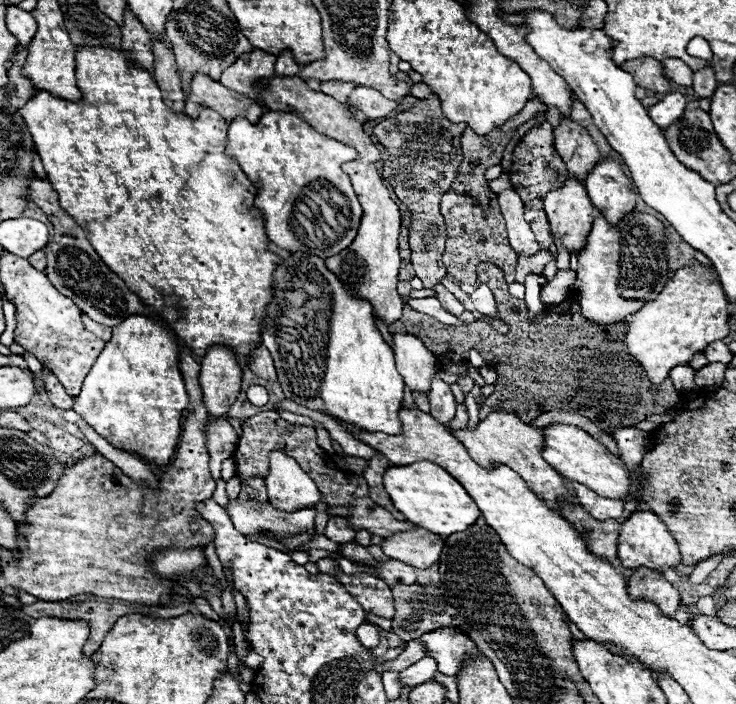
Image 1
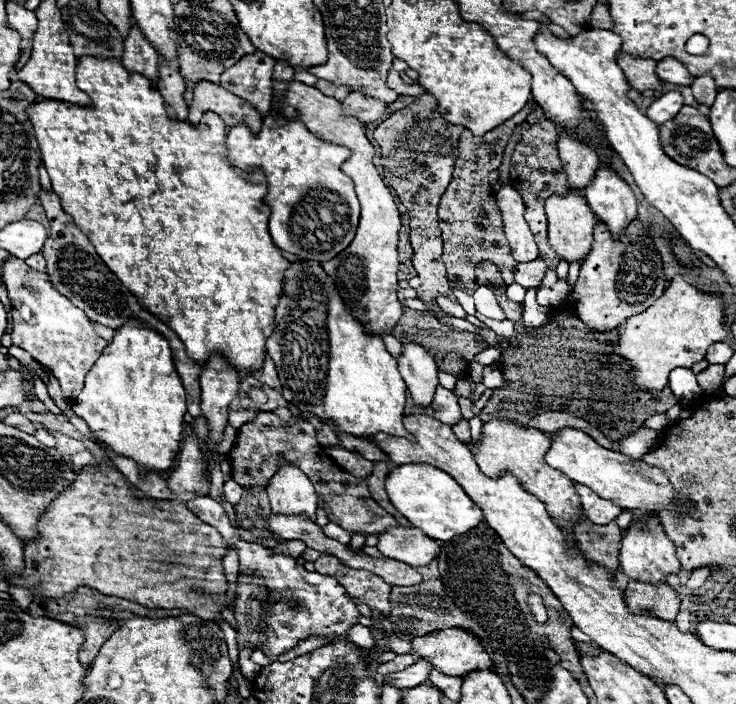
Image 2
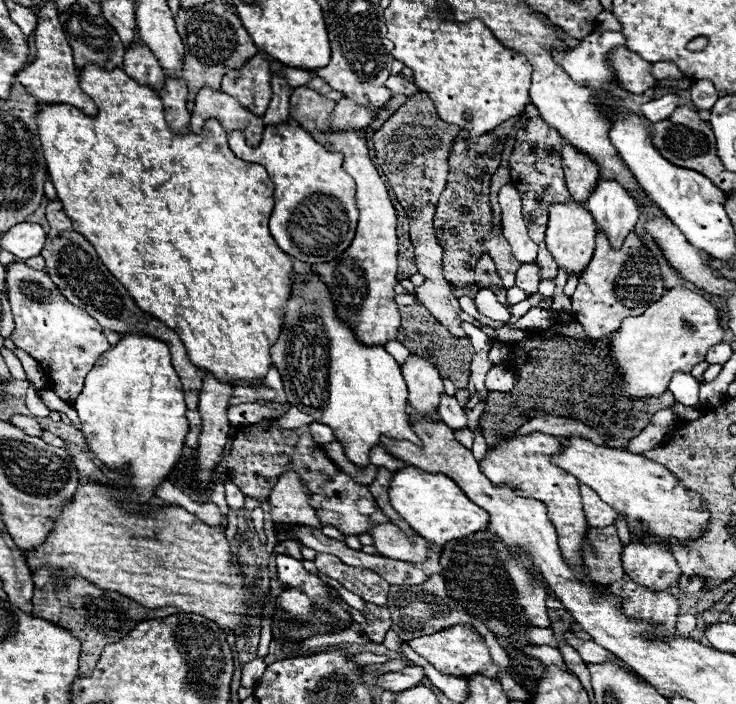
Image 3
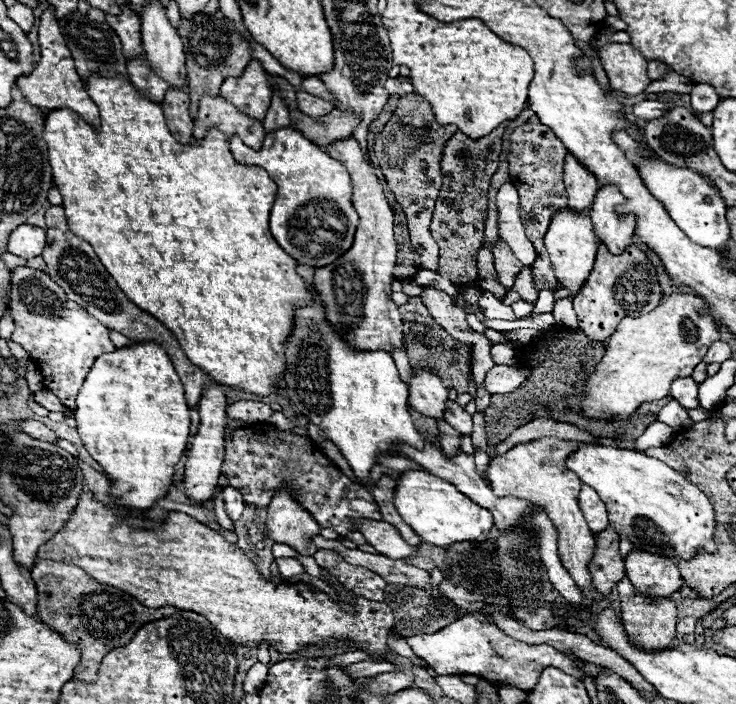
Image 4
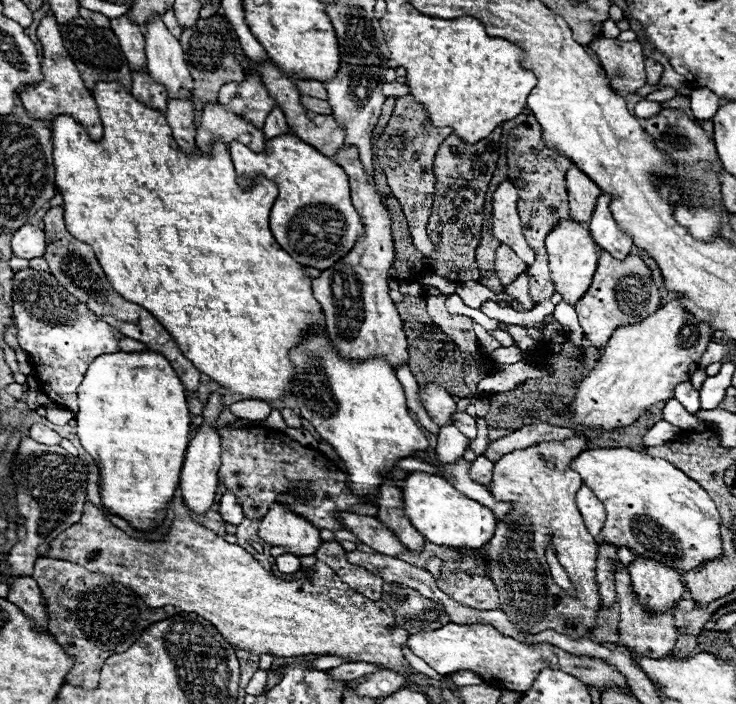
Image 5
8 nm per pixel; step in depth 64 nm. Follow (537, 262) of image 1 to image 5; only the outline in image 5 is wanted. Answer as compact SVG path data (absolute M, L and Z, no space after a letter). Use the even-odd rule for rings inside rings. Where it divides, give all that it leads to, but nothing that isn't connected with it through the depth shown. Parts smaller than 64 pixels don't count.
M520 274L512 284L504 286L504 292L510 294L512 300L516 300L518 304L522 304L524 310L534 308L534 302L532 302L530 296L528 296L528 276L526 276L526 274Z

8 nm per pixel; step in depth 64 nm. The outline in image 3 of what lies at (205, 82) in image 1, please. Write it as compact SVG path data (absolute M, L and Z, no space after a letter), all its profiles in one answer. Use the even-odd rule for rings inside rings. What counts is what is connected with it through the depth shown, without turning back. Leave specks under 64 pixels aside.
M202 88L196 96L196 108L192 112L190 130L194 134L200 134L204 122L210 118L218 120L226 132L240 130L250 146L256 146L262 140L262 132L264 132L262 118L254 116L252 112L248 112L246 108L236 104L236 100L232 96L228 96L220 90Z

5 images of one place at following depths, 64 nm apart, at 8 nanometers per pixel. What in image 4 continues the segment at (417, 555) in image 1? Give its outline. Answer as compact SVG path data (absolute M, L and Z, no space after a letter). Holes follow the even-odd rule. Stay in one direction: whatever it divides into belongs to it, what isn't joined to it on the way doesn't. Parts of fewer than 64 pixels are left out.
M360 518L354 524L356 524L356 530L362 532L366 542L376 548L378 554L384 554L390 558L408 558L418 552L418 548L412 548L398 536L396 528L392 528L390 524L384 524L382 520Z

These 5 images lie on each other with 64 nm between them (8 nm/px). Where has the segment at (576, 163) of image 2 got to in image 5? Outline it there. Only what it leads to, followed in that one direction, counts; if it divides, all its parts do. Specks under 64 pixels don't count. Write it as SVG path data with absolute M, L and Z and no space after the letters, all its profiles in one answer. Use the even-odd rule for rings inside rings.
M572 166L566 174L566 184L570 192L570 218L576 222L588 222L592 218L592 210L600 196L600 188L584 176L576 166Z

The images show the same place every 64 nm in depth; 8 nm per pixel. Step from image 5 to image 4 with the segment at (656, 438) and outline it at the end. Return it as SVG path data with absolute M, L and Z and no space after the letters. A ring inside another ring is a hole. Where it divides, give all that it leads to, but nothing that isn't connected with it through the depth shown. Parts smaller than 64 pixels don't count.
M654 422L646 428L646 432L636 440L636 450L648 450L650 446L666 444L674 436L674 428L662 422Z

